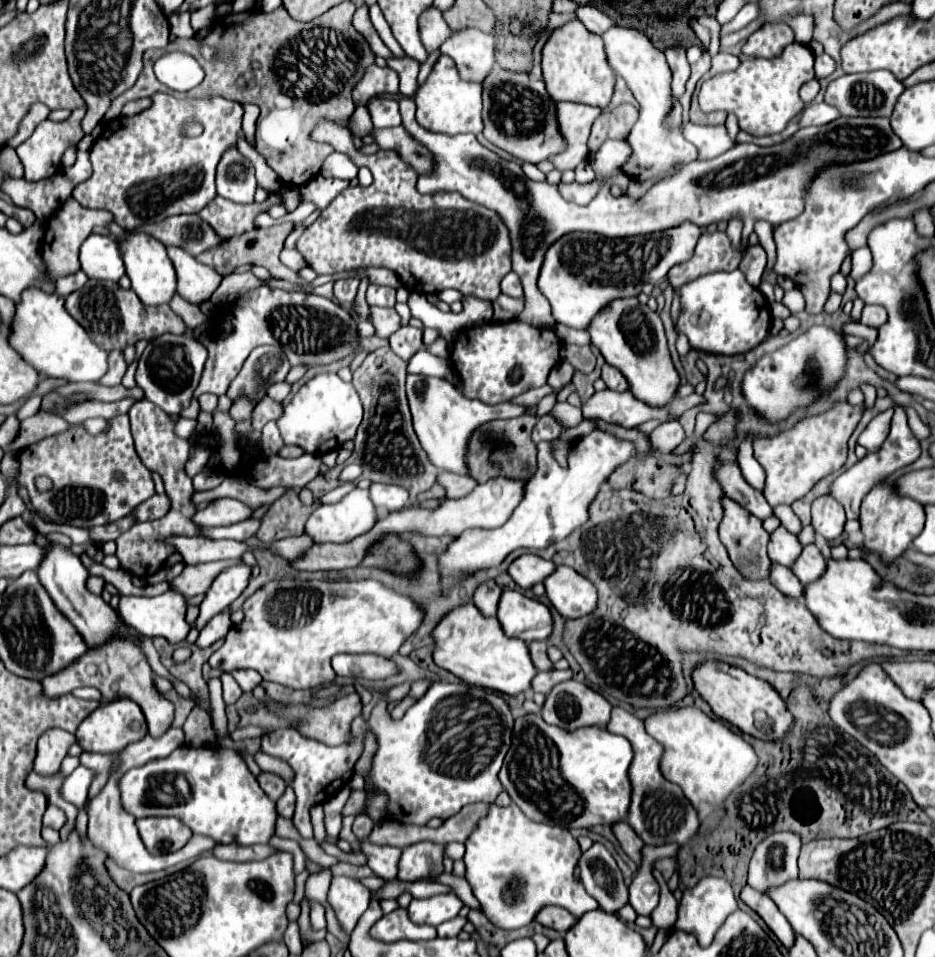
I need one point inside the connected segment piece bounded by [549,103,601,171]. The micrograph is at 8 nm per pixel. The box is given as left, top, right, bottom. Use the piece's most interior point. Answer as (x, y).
(575, 120)

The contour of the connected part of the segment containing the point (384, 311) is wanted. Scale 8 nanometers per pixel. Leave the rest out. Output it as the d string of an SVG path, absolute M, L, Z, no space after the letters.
M373 306L371 307L371 313L374 315L374 320L378 320L378 323L380 323L376 326L380 330L376 331L373 337L368 338L368 341L371 345L384 347L389 344L389 337L401 326L401 318L394 308Z

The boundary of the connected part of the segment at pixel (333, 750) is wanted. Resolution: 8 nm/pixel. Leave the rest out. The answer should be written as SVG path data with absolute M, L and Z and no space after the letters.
M275 729L273 733L267 733L261 737L261 751L273 757L285 759L293 771L295 771L295 781L293 781L293 791L297 795L295 807L295 827L301 833L301 837L311 839L313 837L313 827L311 827L311 817L309 809L317 803L325 803L331 799L353 775L353 765L359 759L363 751L363 731L355 731L355 741L339 747L329 747L325 743L317 743L305 735L301 735L297 729Z

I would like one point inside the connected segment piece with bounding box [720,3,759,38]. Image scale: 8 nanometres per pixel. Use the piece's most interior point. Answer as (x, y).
(750, 11)

